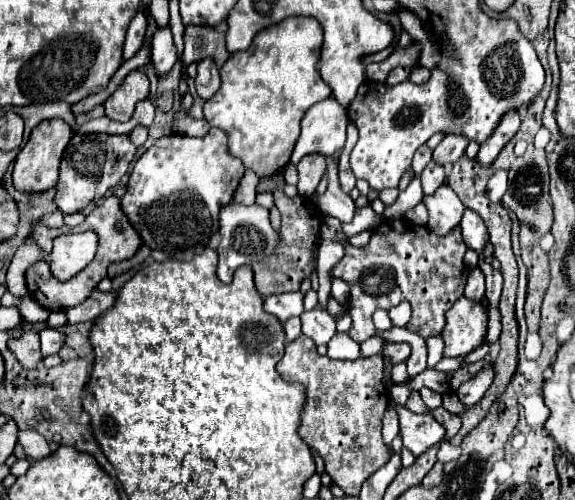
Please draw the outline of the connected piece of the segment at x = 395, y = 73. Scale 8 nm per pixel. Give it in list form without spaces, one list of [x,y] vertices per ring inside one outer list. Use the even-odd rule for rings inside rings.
[[[397,66],[395,70],[391,70],[391,72],[389,72],[389,76],[387,76],[385,84],[387,84],[387,86],[395,86],[395,84],[399,84],[399,82],[407,80],[407,76],[409,76],[409,70],[411,70],[411,68],[403,68],[403,66]]]

